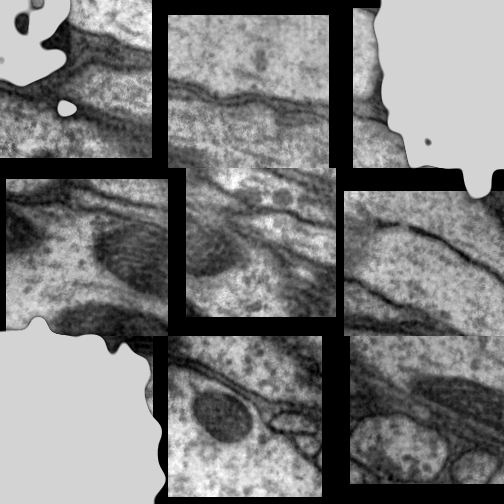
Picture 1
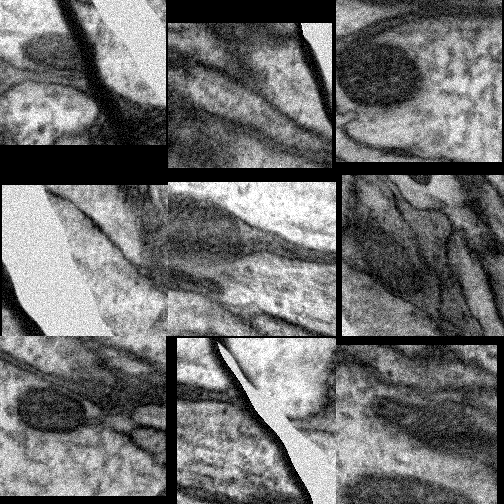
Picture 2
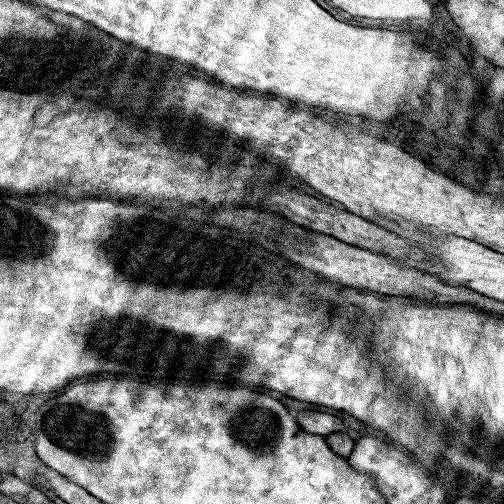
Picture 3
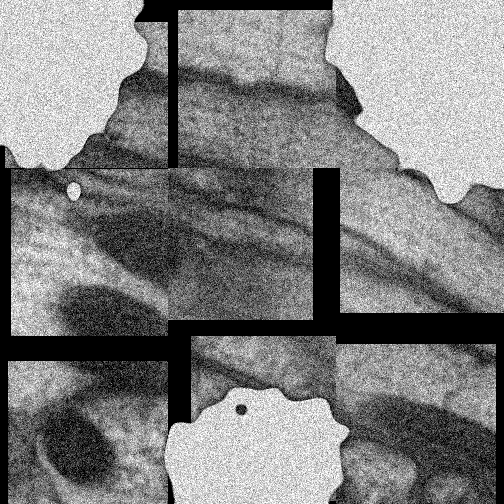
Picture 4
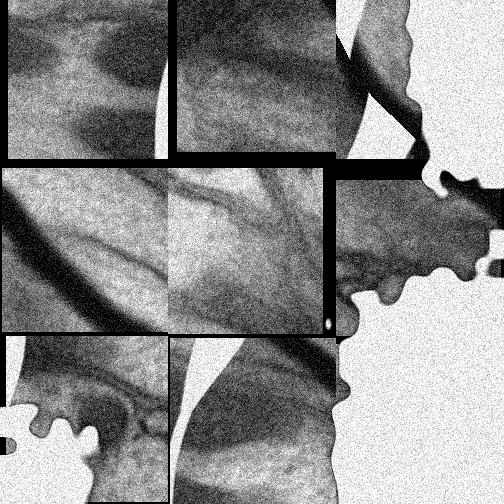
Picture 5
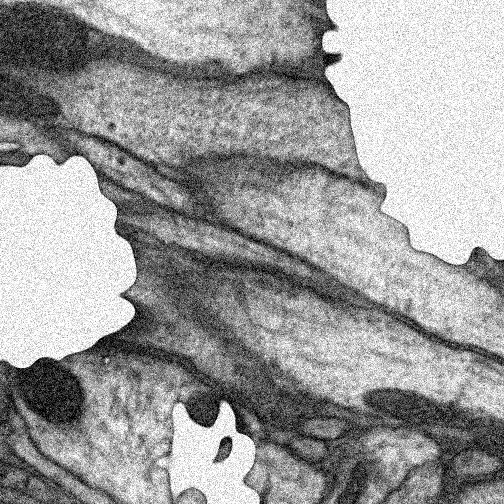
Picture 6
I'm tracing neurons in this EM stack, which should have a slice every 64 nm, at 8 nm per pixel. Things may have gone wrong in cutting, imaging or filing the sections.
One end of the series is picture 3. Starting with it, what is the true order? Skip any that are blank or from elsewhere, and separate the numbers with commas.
3, 5, 1, 4, 2, 6

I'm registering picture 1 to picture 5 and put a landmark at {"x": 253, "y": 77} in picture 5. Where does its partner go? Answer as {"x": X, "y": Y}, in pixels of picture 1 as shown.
{"x": 81, "y": 124}

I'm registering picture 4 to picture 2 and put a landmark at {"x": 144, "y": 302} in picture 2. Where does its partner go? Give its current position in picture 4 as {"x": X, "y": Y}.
{"x": 486, "y": 258}

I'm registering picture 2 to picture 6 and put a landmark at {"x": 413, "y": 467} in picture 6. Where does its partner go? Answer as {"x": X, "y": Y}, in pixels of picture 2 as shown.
{"x": 62, "y": 130}

